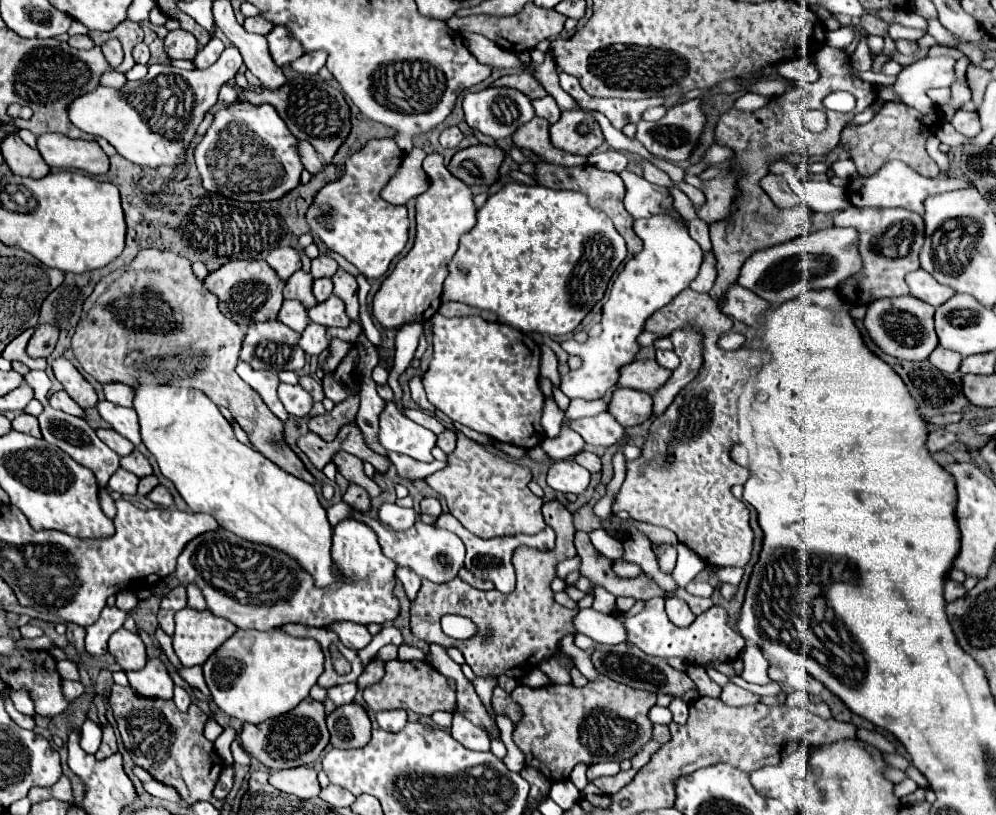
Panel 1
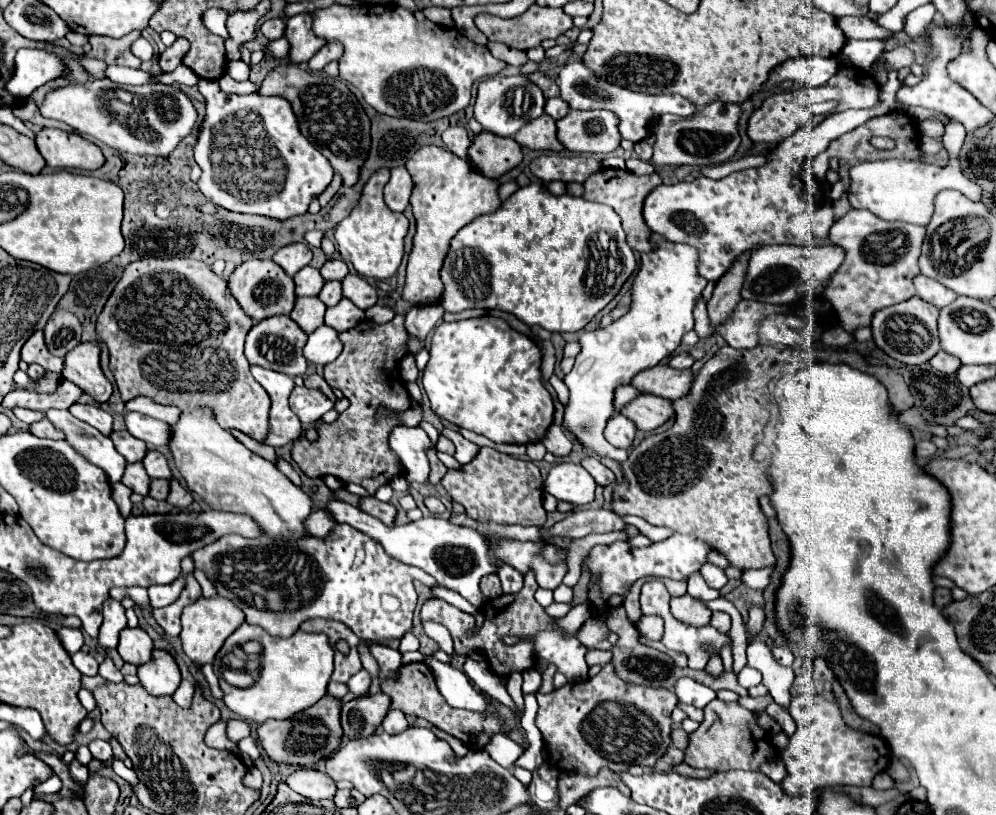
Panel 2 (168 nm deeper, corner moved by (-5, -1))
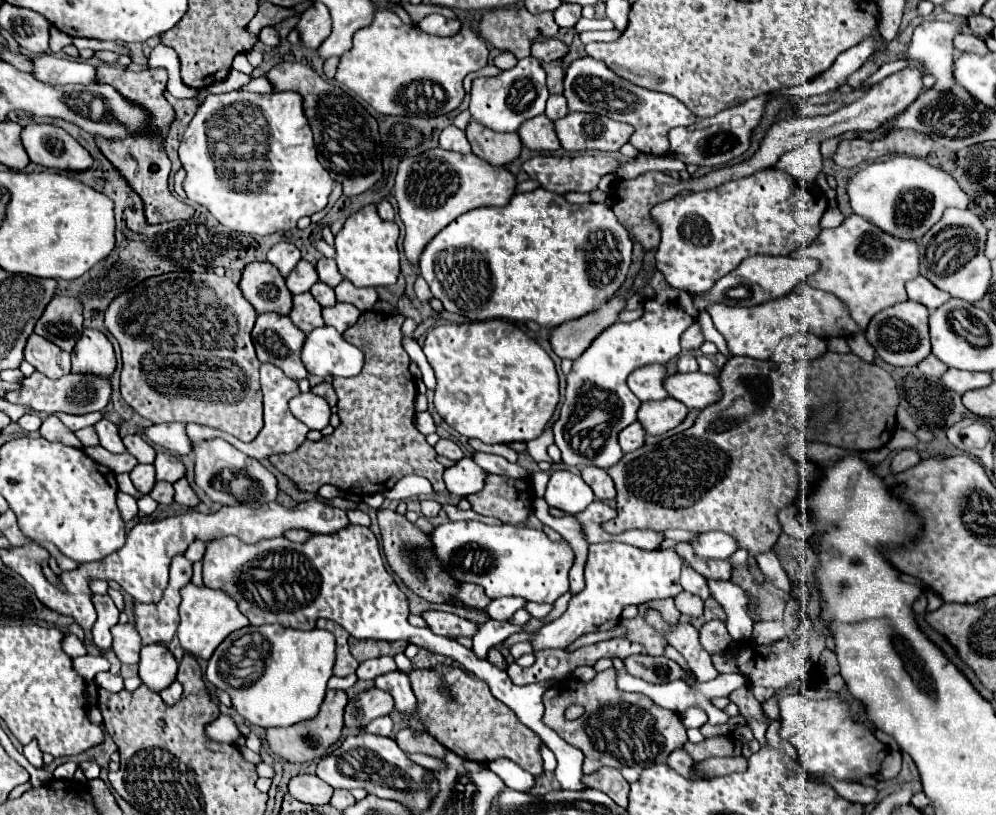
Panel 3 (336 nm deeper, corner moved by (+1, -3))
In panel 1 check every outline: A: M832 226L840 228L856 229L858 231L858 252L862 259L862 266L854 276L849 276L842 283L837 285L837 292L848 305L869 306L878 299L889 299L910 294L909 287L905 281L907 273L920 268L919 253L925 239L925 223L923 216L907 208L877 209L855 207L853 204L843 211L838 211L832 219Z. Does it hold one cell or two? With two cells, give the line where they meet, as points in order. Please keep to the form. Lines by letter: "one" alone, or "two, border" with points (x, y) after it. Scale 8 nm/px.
A: one

